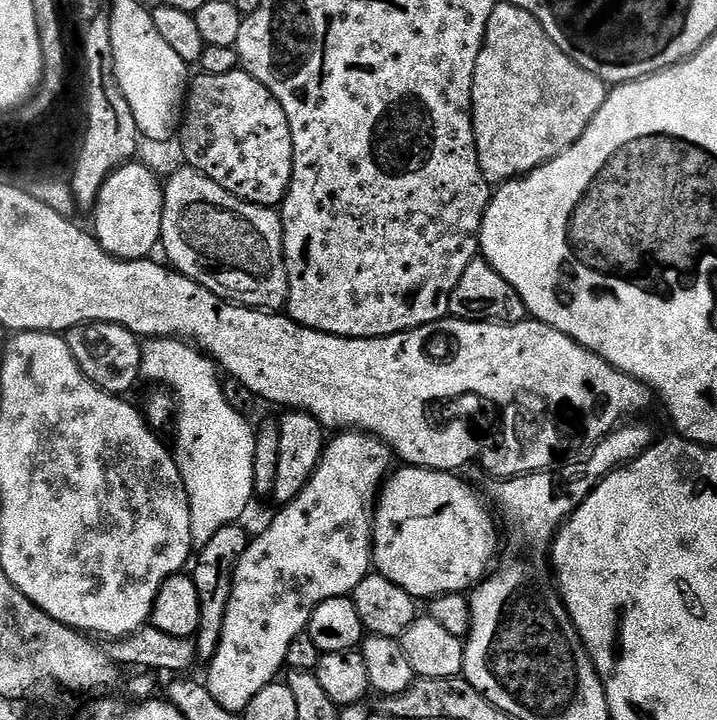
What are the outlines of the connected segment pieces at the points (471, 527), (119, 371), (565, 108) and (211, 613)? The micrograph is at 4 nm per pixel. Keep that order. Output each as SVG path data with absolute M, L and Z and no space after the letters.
M400 466L385 479L376 502L372 517L375 571L420 602L455 592L467 593L489 575L498 560L497 517L491 507L484 505L483 498L458 477L456 472Z
M80 324L70 328L66 333L70 354L90 382L112 395L123 397L141 379L140 363L142 362L141 337L135 336L128 328L117 324Z
M497 2L486 26L484 45L478 54L472 79L472 129L480 169L489 185L499 186L505 180L527 176L562 154L590 126L594 114L602 110L609 89L590 70L578 66L552 41L550 34L526 10L511 2Z
M235 523L218 530L218 534L214 534L214 538L210 538L210 542L206 542L199 549L190 572L194 586L198 590L200 603L200 629L194 637L196 655L204 662L212 659L212 655L218 650L218 642L222 642L222 624L226 622L226 608L230 606L230 590L234 574L242 554L248 548L250 532L240 527L244 526Z

